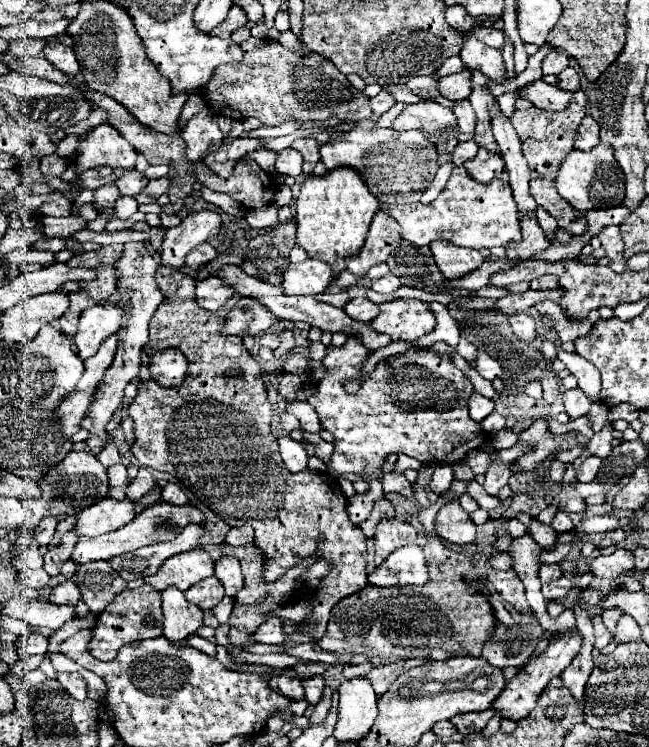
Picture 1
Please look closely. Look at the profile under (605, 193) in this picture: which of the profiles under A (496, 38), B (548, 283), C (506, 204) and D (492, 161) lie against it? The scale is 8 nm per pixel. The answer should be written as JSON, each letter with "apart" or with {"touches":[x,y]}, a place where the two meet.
{"A":"apart","B":"apart","C":"apart","D":"apart"}

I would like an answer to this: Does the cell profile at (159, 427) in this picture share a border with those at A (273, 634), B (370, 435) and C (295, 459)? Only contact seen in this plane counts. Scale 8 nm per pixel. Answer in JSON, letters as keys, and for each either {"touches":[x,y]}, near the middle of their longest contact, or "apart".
{"A":{"touches":[283,628]},"B":{"touches":[348,515]},"C":{"touches":[284,462]}}

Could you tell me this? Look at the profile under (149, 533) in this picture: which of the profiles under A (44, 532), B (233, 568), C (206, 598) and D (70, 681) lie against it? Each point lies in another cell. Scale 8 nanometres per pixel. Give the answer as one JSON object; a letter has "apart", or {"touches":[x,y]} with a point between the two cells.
{"A":"apart","B":"apart","C":"apart","D":"apart"}

